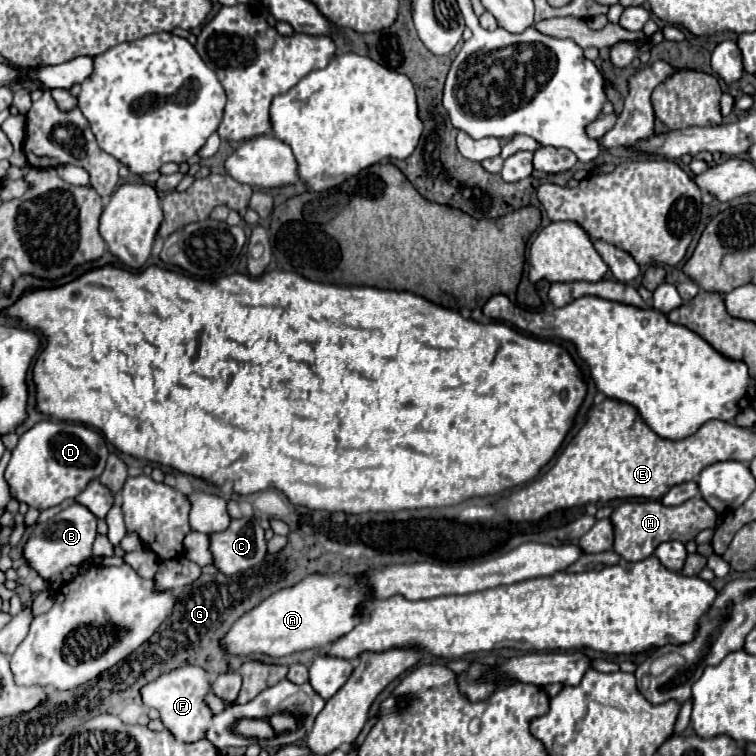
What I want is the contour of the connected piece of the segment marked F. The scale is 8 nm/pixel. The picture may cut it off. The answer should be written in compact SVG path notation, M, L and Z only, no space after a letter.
M184 666L184 668L168 672L160 676L158 680L146 684L142 688L142 700L148 708L156 708L160 712L160 720L164 722L164 726L176 740L192 744L192 742L206 738L210 720L214 718L212 710L206 704L206 694L210 690L212 690L212 680L202 668Z

